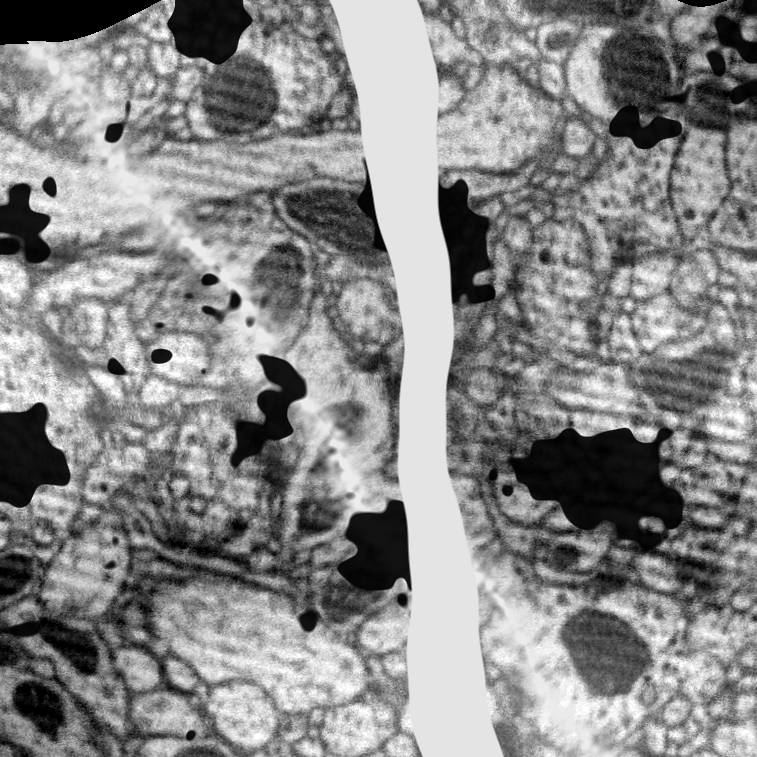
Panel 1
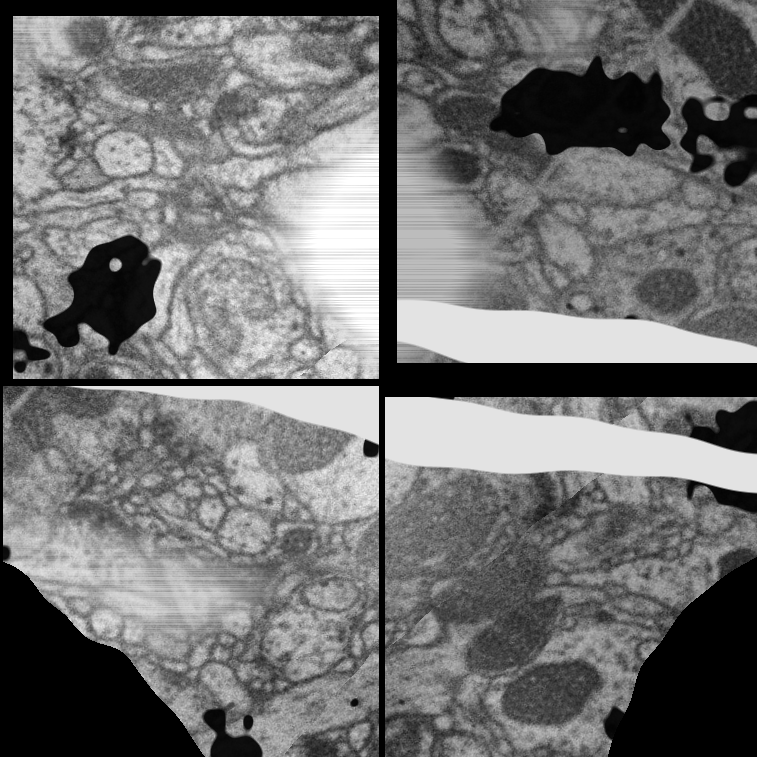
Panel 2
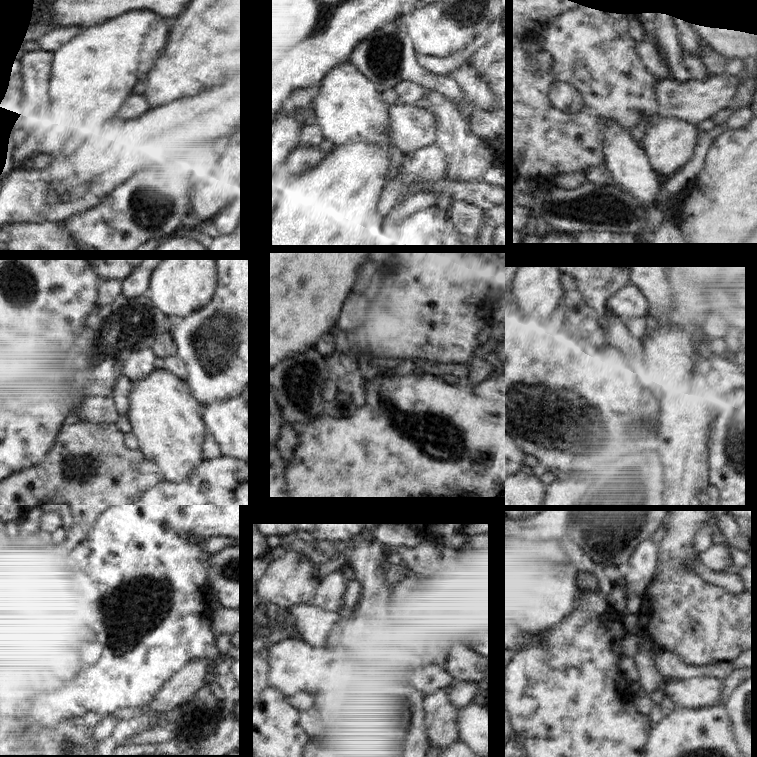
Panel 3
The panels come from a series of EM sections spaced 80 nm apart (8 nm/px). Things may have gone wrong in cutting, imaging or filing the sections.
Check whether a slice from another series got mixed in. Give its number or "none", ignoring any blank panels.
2

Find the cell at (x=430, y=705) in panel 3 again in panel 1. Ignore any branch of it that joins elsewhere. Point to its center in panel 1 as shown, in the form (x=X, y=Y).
(x=657, y=320)

